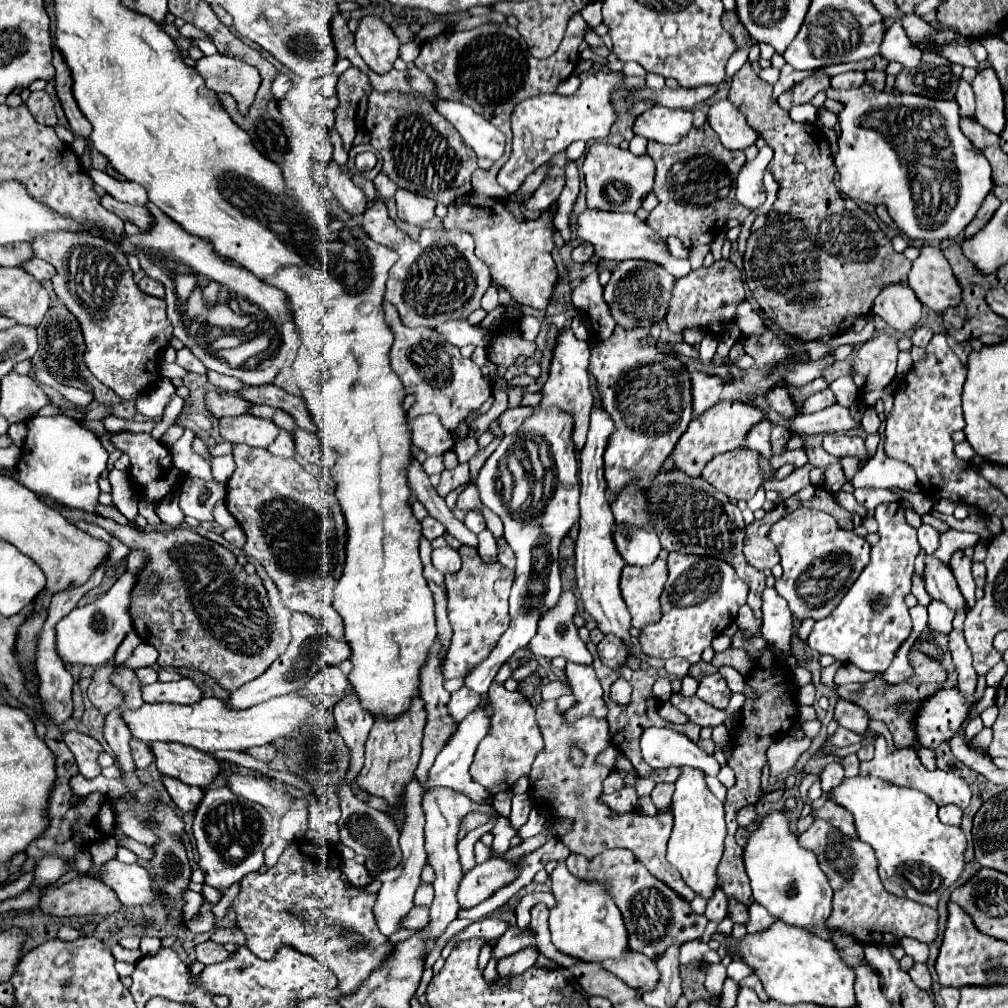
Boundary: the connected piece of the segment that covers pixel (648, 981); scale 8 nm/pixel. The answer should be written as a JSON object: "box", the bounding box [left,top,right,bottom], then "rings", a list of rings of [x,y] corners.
{"box":[601,952,659,992],"rings":[[[629,952],[627,956],[615,960],[603,960],[601,966],[621,978],[631,988],[641,988],[643,992],[651,990],[659,980],[657,966],[639,952]]]}

